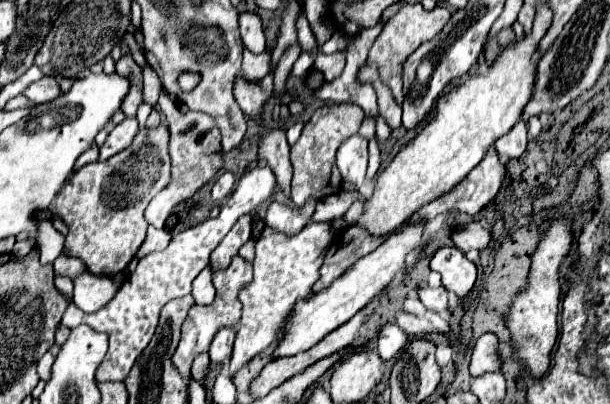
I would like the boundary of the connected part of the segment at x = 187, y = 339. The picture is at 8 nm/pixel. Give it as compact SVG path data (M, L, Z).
M234 257L232 265L226 271L220 271L220 273L216 273L212 277L214 277L214 287L216 287L216 299L214 299L214 303L208 305L208 307L194 307L194 309L190 309L190 313L188 313L188 317L184 321L184 327L182 327L180 345L174 351L174 355L172 355L172 363L178 369L178 373L184 377L186 383L192 381L192 375L190 375L192 361L198 355L202 355L202 353L206 353L210 349L210 343L212 343L212 337L214 337L216 329L222 329L224 325L236 327L240 323L242 305L240 305L240 299L238 299L238 291L244 285L248 285L248 281L252 281L252 265L246 263L240 257Z

